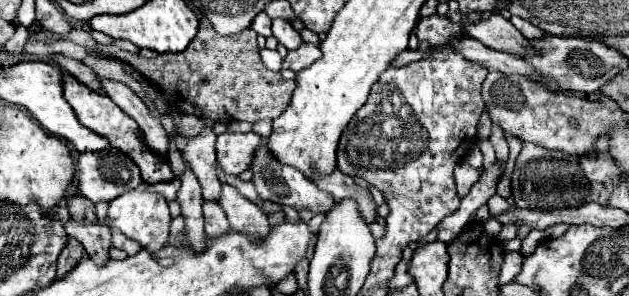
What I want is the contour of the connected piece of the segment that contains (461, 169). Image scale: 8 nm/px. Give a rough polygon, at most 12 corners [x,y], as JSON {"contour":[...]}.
{"contour":[[466,160],[454,168],[458,196],[464,198],[480,170]]}

